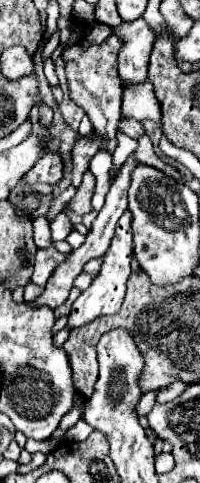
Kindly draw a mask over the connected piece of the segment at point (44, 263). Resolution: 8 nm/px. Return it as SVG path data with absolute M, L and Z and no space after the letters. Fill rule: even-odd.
M53 246L37 250L37 254L35 254L35 272L31 276L31 282L39 284L39 286L45 286L49 276L53 274L53 268L57 268L57 264L61 264L61 260L65 260L67 256L69 254L57 252Z

